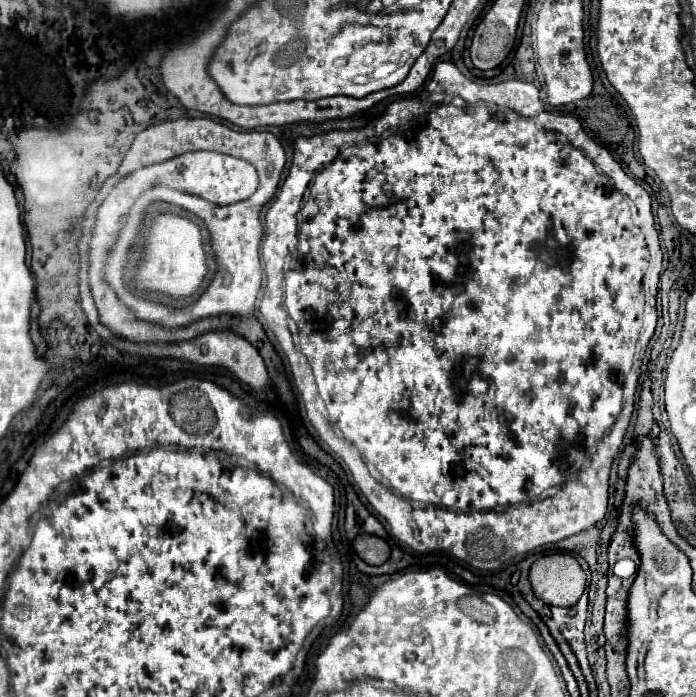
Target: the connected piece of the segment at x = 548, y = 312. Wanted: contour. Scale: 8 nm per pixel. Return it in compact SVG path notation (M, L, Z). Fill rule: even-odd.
M437 62L437 64L435 64L435 68L433 68L433 74L431 74L431 80L429 80L429 82L427 82L427 86L425 86L425 88L423 88L423 92L421 92L421 94L419 94L419 96L417 96L417 98L409 98L409 100L397 100L397 102L393 102L393 104L391 104L391 106L389 106L389 108L387 108L387 112L385 112L385 114L383 114L383 116L381 116L381 118L377 118L377 120L373 120L373 124L369 124L369 126L365 126L365 128L361 128L361 130L349 130L349 132L343 132L343 130L333 130L333 132L325 132L325 134L317 134L317 136L313 136L313 138L303 138L303 136L301 136L301 138L297 138L297 140L295 140L295 156L293 156L293 164L291 164L291 168L289 168L289 174L287 174L287 178L285 178L285 182L283 182L283 184L281 184L281 188L279 188L279 192L277 192L277 198L275 198L275 200L273 200L273 204L271 204L271 206L269 206L269 210L267 210L267 212L265 212L265 238L263 238L263 244L261 244L261 256L263 256L263 262L265 262L265 272L267 272L267 286L265 286L265 294L263 294L263 300L261 300L261 306L265 306L265 310L263 310L263 308L261 308L261 306L259 306L259 310L261 310L261 314L263 314L263 318L265 318L265 320L267 320L267 324L269 324L269 328L271 328L271 330L273 330L273 334L275 334L275 336L277 336L277 340L279 340L279 344L281 344L281 348L283 348L283 352L285 352L285 354L287 354L287 356L293 356L293 354L295 354L295 346L293 346L293 340L291 340L291 332L289 332L289 328L287 328L287 312L289 312L289 316L291 316L291 318L293 318L293 320L295 320L295 322L297 322L297 326L299 326L299 338L301 338L301 350L303 350L303 354L305 354L305 358L307 358L307 360L309 360L309 364L311 364L311 368L313 368L313 374L309 374L309 378L307 378L307 374L305 374L305 372L303 372L303 374L299 374L299 368L295 368L295 364L303 364L303 366L305 366L305 358L303 358L303 356L301 356L301 360L291 360L291 364L293 364L293 366L291 366L291 368L293 368L293 378L295 378L295 382L313 382L313 378L311 378L311 376L315 376L315 382L317 382L317 388L319 388L319 394L321 394L321 398L323 398L323 400L325 400L325 404L327 404L327 412L329 412L329 420L331 420L331 424L333 424L333 426L335 426L335 428L339 428L339 430L341 430L341 432L343 432L343 436L345 436L345 438L347 438L347 440L349 440L349 442L345 442L345 440L343 440L343 438L339 438L339 436L337 436L337 434L335 434L335 432L333 432L333 428L331 428L331 424L329 424L329 422L327 422L327 420L325 420L325 418L323 418L323 416L321 416L321 414L319 414L319 412L317 412L317 410L315 410L315 406L307 406L307 414L309 414L309 418L311 418L311 422L313 422L313 426L315 426L315 430L317 430L317 434L319 434L319 436L321 436L321 438L323 438L323 440L325 440L325 442L327 442L327 444L329 444L329 448L331 448L331 450L333 450L333 452L335 452L335 454L339 454L339 456L341 456L341 458L343 458L343 460L345 460L345 464L347 464L347 466L349 466L349 468L351 468L351 472L353 472L353 478L355 478L355 482L357 482L357 484L359 484L359 488L361 488L361 492L363 492L363 494L365 494L365 498L367 498L367 500L369 500L369 504L371 504L371 508L373 508L373 510L375 510L375 512L377 512L377 514L381 514L381 516L383 516L383 518L385 518L385 520L387 520L387 522L389 522L389 526L391 526L391 534L393 534L393 536L395 536L395 538L397 538L397 540L399 540L399 542L403 542L403 544L407 544L407 546L409 546L409 548L411 548L411 550L415 550L415 552L417 552L417 554L427 554L427 552L431 552L431 550L441 550L441 552L451 552L451 554L453 554L453 556L457 556L457 558L459 558L459 560L463 560L463 562L467 562L467 564L469 564L469 566L473 566L473 568L481 568L481 570L495 570L495 568L499 568L499 566L501 566L501 564L505 564L505 562L509 562L509 560L511 560L511 558L515 558L515 556L519 556L519 554L527 554L527 552L531 552L531 550L535 550L535 548L539 548L539 546L543 546L543 544L555 544L555 542L559 542L559 540L563 540L563 538L567 538L567 536L571 536L571 534L577 534L577 532L581 532L581 530L587 530L587 528L591 528L591 526L595 526L595 524L599 524L599 522L601 522L601 520L603 520L603 516L605 516L605 512L607 512L607 498L609 498L609 494L607 494L607 490L609 490L609 470L611 470L611 458L613 458L613 456L615 456L615 454L617 454L617 450L619 450L619 446L621 446L621 434L625 434L625 430L627 430L627 426L629 426L629 418L631 418L631 412L633 412L633 390L635 390L635 386L637 386L637 382L629 382L629 386L633 386L633 388L629 388L629 390L625 390L625 398L623 398L623 382L625 382L625 376L627 376L627 374L629 374L629 370L631 370L631 364L633 364L633 356L635 356L635 342L637 342L637 336L639 336L639 330L641 330L641 320L643 320L643 306L645 306L645 298L643 298L643 290L641 290L641 280L643 280L643 274L645 274L645 272L647 272L647 266L649 266L649 260L651 260L651 270L657 270L657 272L661 272L661 248L659 248L659 234L657 234L657 230L655 230L655 228L653 228L653 214L651 214L651 196L649 196L649 194L647 194L647 192L645 192L645 190L643 190L643 188L641 188L641 186L639 186L639 184L637 184L637 182L633 182L633 178L629 178L629 176L627 176L627 174L625 174L625 172L623 172L623 168L621 168L621 166L619 166L619 164L617 164L617 162L615 162L615 158L613 158L613 156L611 156L611 154L609 154L609 152L607 152L607 150L605 150L605 148L603 148L603 146L599 146L599 144L595 144L595 142L593 142L593 140L591 140L591 138L589 138L589 136L587 136L587 134L585 134L585 132L583 132L583 128L581 128L581 122L579 122L579 120L577 120L577 118L573 118L573 116L547 116L547 114L545 114L545 118L543 118L543 106L541 106L541 100L539 100L539 90L537 90L537 88L535 88L535 86L533 86L533 84L529 84L529 82L521 82L521 80L509 80L509 82L501 82L501 84L475 84L475 82L471 82L471 80L469 80L469 78L465 78L465 76L463 76L463 74L461 74L461 72L459 72L459 70L457 70L457 66L455 66L455 64L451 64L451 62ZM379 134L383 134L383 136L381 136L381 140L379 140L379 142L377 142L377 144L369 144L369 140L371 140L371 138L377 138L377 136L379 136ZM349 142L353 142L353 144L357 144L357 146L347 146L347 148L341 148L341 152L339 152L339 146L341 146L341 144L349 144ZM317 170L321 170L321 172L319 172L319 174L317 174L317 176L315 176L315 180L313 180L313 184L311 184L311 194L309 194L309 200L307 200L307 202L305 202L305 206L303 206L303 210L301 210L301 202L303 202L303 194L305 194L305 190L307 190L307 186L309 186L309 180L311 180L311 178L313 178L313 174L315 174L315 172L317 172ZM623 196L627 196L627 198L631 198L631 200L633 200L633 202L635 202L635 206L637 206L637 222L635 222L635 224L637 224L637 226L639 226L639 228L641 228L641 230L643 230L643 234L641 234L641 230L639 230L639 228L637 228L637 226L635 226L635 224L633 224L633 220L631 220L631 212L629 212L629 204L627 204L627 200L625 200L625 198L623 198ZM299 210L301 210L301 226L299 226L299 246L297 246L297 212L299 212ZM567 244L569 244L569 246L571 246L571 252L569 252L569 254L567 254L567 256L569 256L569 258L565 258L565 260L563 260L563 258L561 258L561 252L559 252L559 254L555 254L555 252L557 252L557 250L555 250L555 248L553 248L553 246L559 246L559 248L561 248L561 246L567 246ZM293 252L295 252L295 260L297 260L297 266L295 266L295 268L293 268L293 270L289 270L289 268L291 268L291 258L293 258ZM283 278L285 278L285 308L287 308L287 312L285 312L285 308L281 308L281 296L283 296ZM611 426L613 426L613 430L615 430L615 432L613 432L613 434L609 434L609 436L611 436L611 438L609 438L609 436L605 436L605 434L607 434L607 432L609 432L609 428L611 428ZM581 430L589 430L589 432L597 432L597 434L599 434L599 438L597 438L597 442L599 442L599 440L601 440L601 438L603 438L603 436L605 436L605 438L603 438L603 440L601 440L601 442L599 442L599 446L597 446L597 452L595 452L595 454L593 454L593 456L591 456L591 464L589 464L589 466L587 466L587 468L585 468L585 470L581 470L581 472L579 472L579 474L577 474L577 478L573 478L573 480L569 480L569 482L567 482L567 484L565 484L565 486L561 486L561 484L563 484L563 482L565 482L565 466L575 466L575 464L581 464L581 462L579 462L579 458L581 458L581 454L585 454L585 446L583 446L583 442L581 442ZM359 452L361 452L361 454L363 454L363 456L365 456L365 460L367 460L367 462L371 462L371 464L375 464L375 466L377 466L377 470L379 470L379 472L381 472L381 474L383 474L383 476L385 476L385 478L387 478L387 480L389 480L389 484L391 484L391 486L393 486L393 490L397 490L397 492L399 492L399 494L401 494L401 496L397 496L397 494L393 494L393 492L391 492L391 490L389 490L389 488L385 488L385 486L383 486L383 484L381 484L381 482L377 482L377 480L375 480L375 478L371 478L371 474L369 474L369 470L367 470L367 466L365 466L365 460L363 460L363 458L361 458L361 454L359 454ZM557 486L561 486L561 488L559 488L559 492L557 492L557 494L555 494L555 496L551 496L551 498L545 498L545 500L535 500L535 498L539 498L539 496L541 496L541 494L545 494L545 492L547 492L547 490L551 490L551 488L557 488ZM405 498L407 498L407 500L411 500L411 502L425 502L425 504L433 504L433 506L445 506L445 508L451 508L451 510L463 510L463 512L441 512L441 514L439 514L439 518L435 518L435 524L433 524L433 526L431 526L431 524L429 524L429 522L427 522L427 526L429 526L429 528L427 528L427 526L425 526L425 530L423 530L423 532L421 532L421 530L419 530L419 542L415 542L415 532L413 532L413 508L411 508L411 504L409 504L409 502L407 502L407 500L405 500ZM527 500L533 500L533 502L529 502L529 504L521 504L521 506L517 506L517 508L507 508L507 510L503 510L503 512L497 512L497 510L495 510L495 508L501 508L501 506L511 506L511 504L519 504L519 502L527 502ZM467 510L487 510L487 512L479 512L479 514L465 514L465 512L467 512Z

